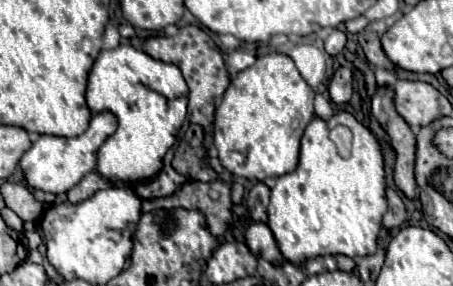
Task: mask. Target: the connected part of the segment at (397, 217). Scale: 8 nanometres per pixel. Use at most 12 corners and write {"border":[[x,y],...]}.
{"border":[[387,188],[389,210],[383,228],[399,228],[405,220],[405,204],[393,188]]}

